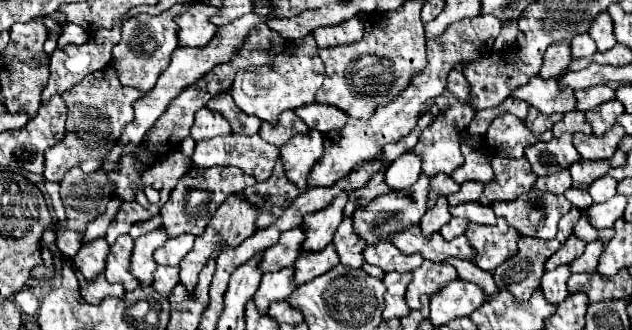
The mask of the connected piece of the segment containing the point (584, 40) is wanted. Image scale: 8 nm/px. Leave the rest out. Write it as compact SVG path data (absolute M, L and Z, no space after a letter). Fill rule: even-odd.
M575 35L573 41L571 41L571 53L573 53L573 59L579 59L579 57L589 57L597 51L595 47L595 41L589 37L589 35Z

